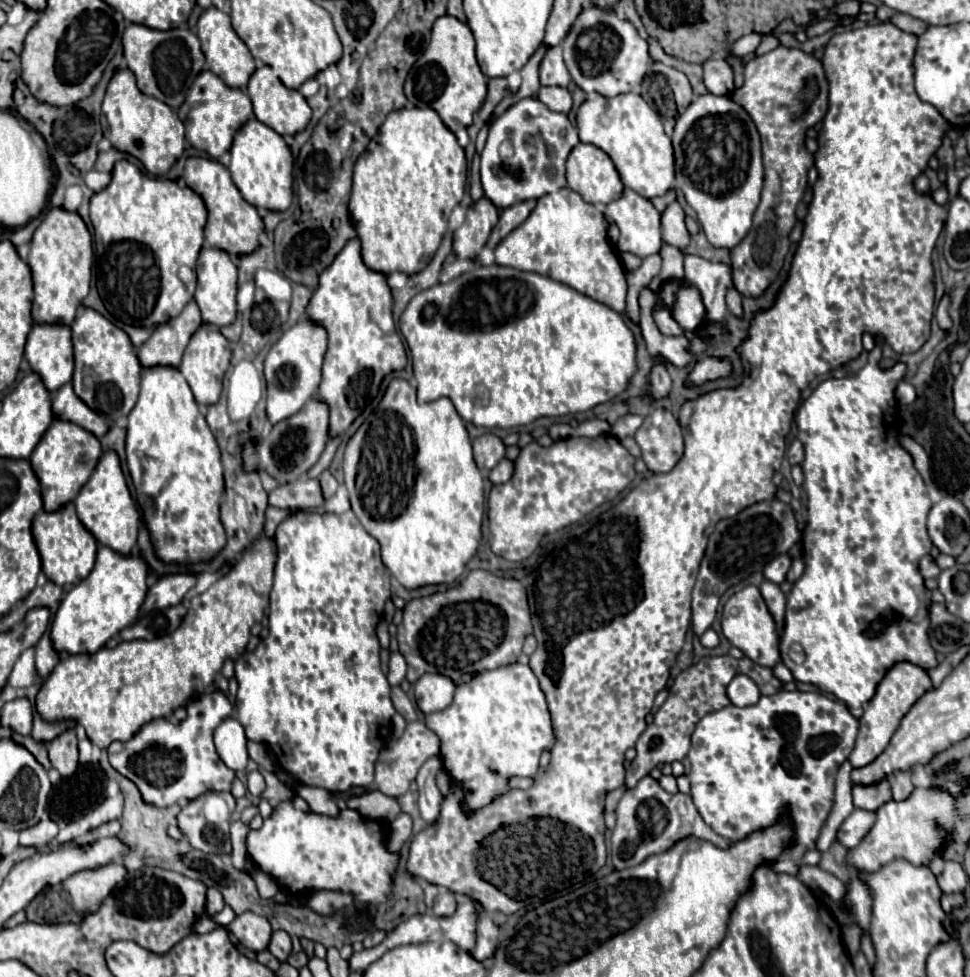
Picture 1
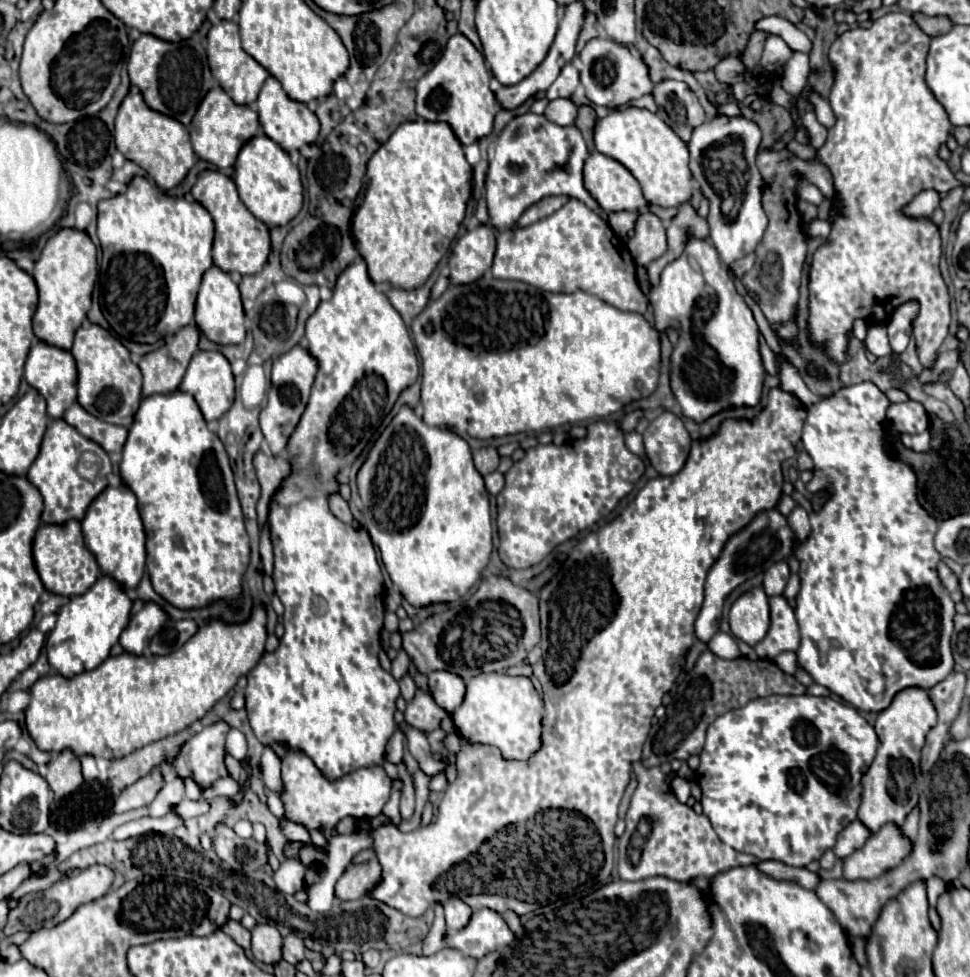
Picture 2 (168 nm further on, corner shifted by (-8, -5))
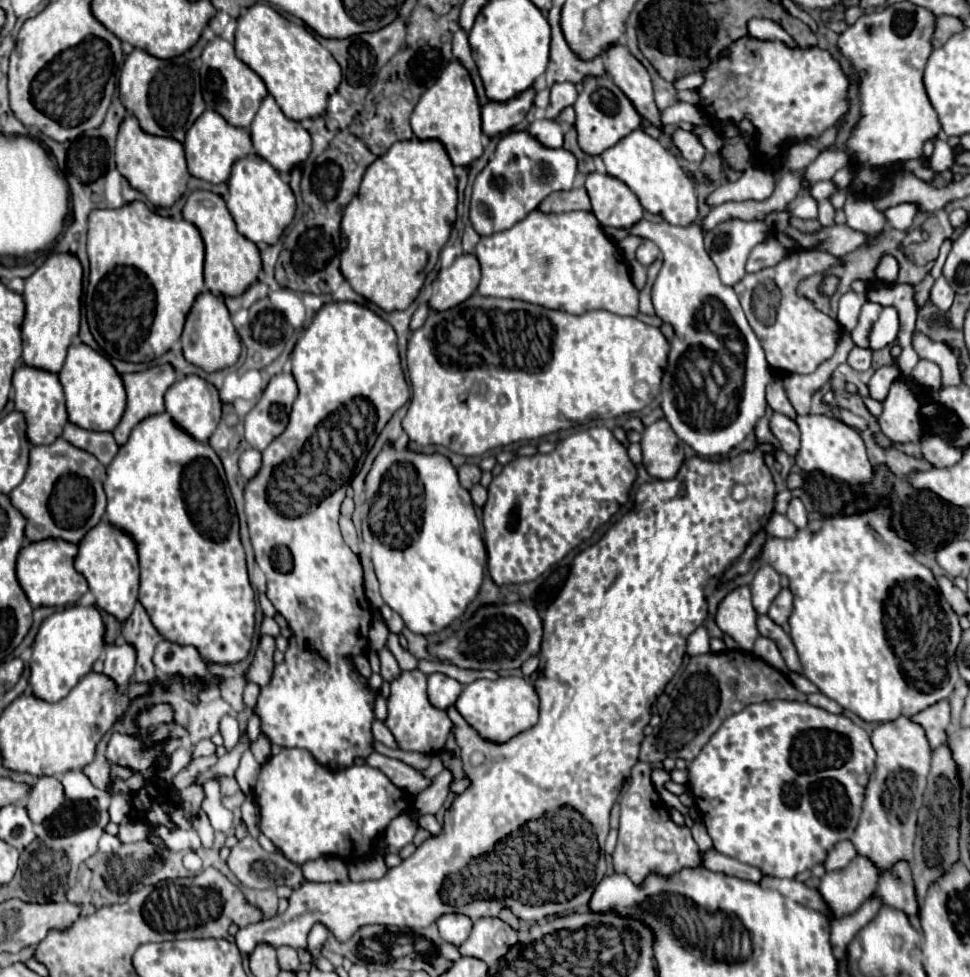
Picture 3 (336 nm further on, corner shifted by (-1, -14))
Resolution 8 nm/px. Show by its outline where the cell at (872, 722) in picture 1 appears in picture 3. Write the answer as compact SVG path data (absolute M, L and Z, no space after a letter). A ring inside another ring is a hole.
M899 717L875 727L871 743L877 751L875 771L871 773L863 813L851 839L857 855L867 857L881 873L899 861L913 863L913 841L917 833L917 813L923 803L927 773L931 765L931 747L921 725L907 717Z

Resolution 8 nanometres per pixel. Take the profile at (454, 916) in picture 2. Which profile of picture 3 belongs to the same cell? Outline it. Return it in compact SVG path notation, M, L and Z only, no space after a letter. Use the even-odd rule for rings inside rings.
M457 913L443 915L437 921L437 925L439 925L439 933L441 933L443 941L447 941L447 943L451 943L455 947L459 947L469 937L471 927L473 927L473 923L471 923L471 919L467 915L457 915Z

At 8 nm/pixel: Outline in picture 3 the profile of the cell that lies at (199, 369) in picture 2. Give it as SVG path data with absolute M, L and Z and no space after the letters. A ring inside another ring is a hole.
M187 375L179 381L175 381L167 393L165 393L165 411L173 419L177 427L181 427L185 433L189 433L195 441L207 443L207 439L213 435L215 427L221 421L221 401L219 401L219 391L207 383L205 379L197 375Z

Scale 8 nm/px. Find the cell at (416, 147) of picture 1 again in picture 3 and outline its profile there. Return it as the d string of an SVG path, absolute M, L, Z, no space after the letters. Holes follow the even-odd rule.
M409 139L409 141L395 143L383 157L379 157L375 163L369 165L369 169L363 175L363 183L361 183L359 193L351 199L351 203L347 205L347 209L343 213L341 221L343 238L341 273L343 273L345 281L353 287L355 293L359 293L367 301L375 303L383 311L403 311L403 309L407 309L413 303L413 299L419 295L419 289L423 287L423 281L427 277L427 265L429 265L429 271L435 267L435 263L439 259L439 251L449 239L449 233L451 233L451 227L453 227L453 221L455 221L455 207L457 207L457 179L453 175L453 163L451 163L445 147L439 141L419 141L419 139Z

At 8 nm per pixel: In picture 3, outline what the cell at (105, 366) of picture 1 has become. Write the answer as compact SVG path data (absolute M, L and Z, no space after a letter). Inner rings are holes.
M73 343L69 347L63 369L59 371L59 381L65 391L69 421L77 427L89 431L113 431L125 411L125 387L113 365L93 351L85 343Z

